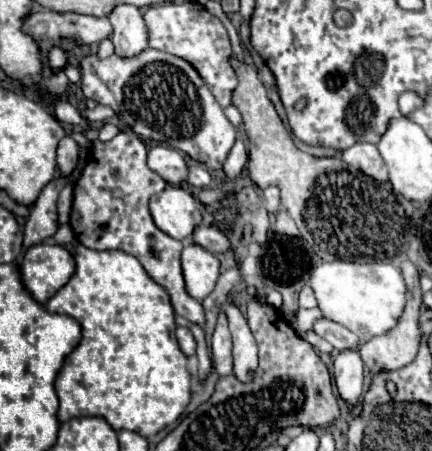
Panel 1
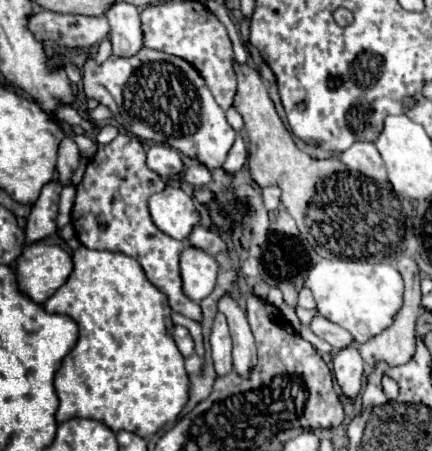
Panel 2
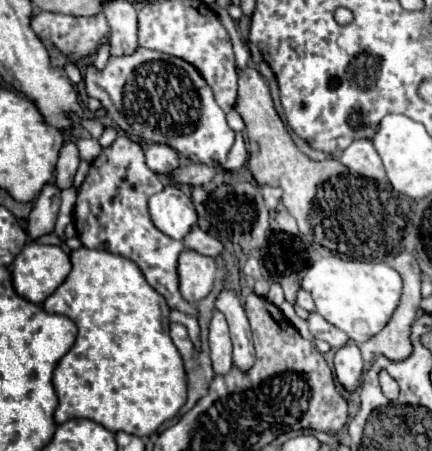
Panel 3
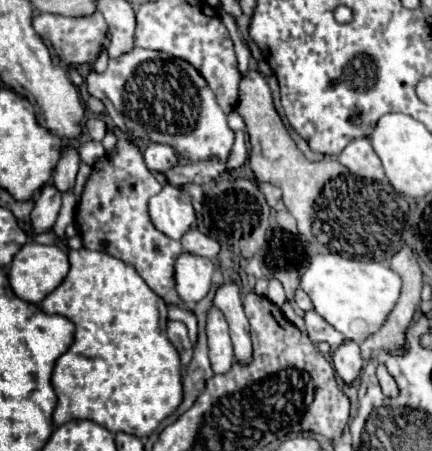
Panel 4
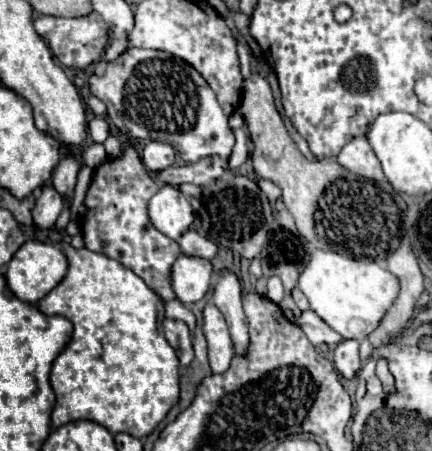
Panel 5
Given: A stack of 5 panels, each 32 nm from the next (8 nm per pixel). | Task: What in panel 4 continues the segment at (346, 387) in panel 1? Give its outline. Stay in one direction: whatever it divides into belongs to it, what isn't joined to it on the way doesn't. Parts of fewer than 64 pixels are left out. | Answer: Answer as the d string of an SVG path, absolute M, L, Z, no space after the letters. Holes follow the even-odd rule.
M346 340L342 342L334 356L332 356L332 362L334 362L334 368L336 368L336 374L344 380L344 382L352 382L358 378L360 370L362 370L362 358L360 358L360 350L358 350L358 344L352 342L352 340Z

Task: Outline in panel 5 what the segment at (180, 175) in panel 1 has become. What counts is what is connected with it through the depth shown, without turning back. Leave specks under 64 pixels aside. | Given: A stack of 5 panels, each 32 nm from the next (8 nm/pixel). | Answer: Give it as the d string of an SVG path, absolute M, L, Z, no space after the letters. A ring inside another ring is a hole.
M150 140L144 146L142 162L144 162L148 172L156 172L156 170L168 168L168 166L174 164L174 160L176 160L176 152L174 152L174 148L170 144L164 144L164 142L158 142L158 140Z

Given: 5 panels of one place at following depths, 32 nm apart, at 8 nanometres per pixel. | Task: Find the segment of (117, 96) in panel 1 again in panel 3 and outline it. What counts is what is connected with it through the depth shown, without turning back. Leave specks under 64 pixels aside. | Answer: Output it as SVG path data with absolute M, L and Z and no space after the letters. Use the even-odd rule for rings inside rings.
M136 48L136 52L128 56L110 58L102 72L88 66L84 82L88 96L98 98L128 136L172 146L192 162L226 162L234 144L234 130L226 124L226 114L216 104L204 78L186 60Z

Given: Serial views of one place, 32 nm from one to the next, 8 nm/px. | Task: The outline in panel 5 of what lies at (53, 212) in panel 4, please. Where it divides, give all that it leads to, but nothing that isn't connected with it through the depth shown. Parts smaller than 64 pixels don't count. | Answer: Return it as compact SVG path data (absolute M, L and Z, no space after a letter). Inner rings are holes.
M42 186L42 192L40 192L40 198L36 200L36 208L32 212L34 216L34 222L38 228L50 228L56 224L60 212L64 208L64 202L62 202L62 196L52 188L52 186Z

